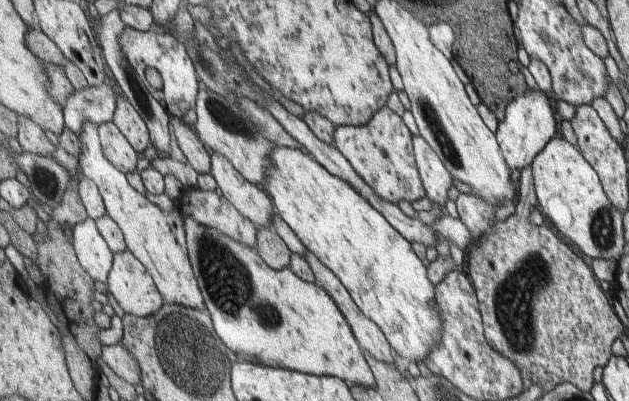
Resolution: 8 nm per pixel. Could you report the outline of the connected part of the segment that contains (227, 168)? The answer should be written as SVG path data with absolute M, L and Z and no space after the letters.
M212 152L211 175L218 187L247 218L259 227L271 227L274 200L265 188L253 184L226 157Z

